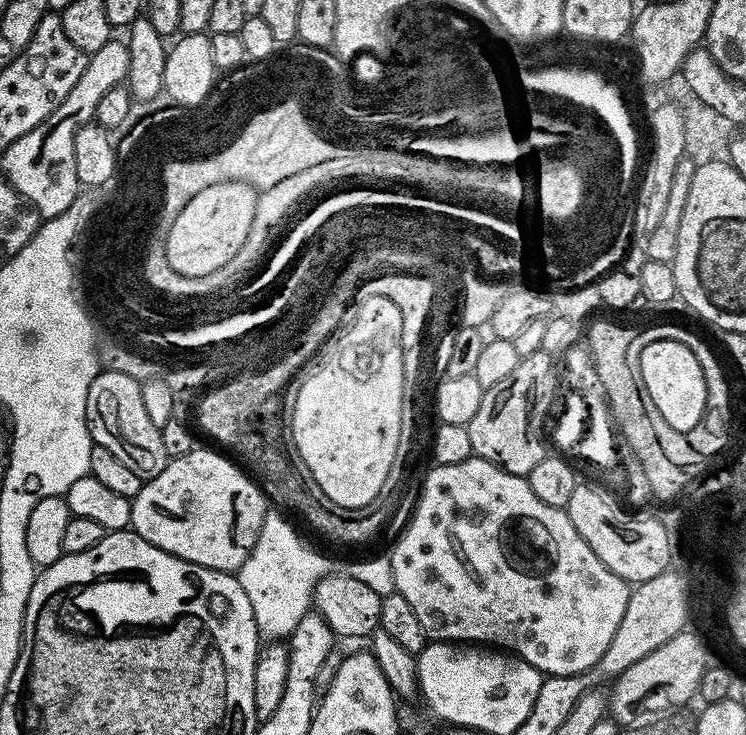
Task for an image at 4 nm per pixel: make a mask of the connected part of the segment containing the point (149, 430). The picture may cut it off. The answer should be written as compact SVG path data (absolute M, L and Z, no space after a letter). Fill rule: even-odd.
M111 370L97 372L94 382L90 382L86 398L86 418L93 444L106 446L106 450L115 454L124 465L130 466L134 474L151 478L162 474L170 457L166 454L166 446L162 446L161 429L154 426L154 422L150 422L146 415L140 386L141 381L128 377L126 373L114 373Z

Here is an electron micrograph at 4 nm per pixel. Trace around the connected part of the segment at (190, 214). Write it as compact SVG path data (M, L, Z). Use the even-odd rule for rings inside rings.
M241 180L218 182L214 186L206 186L186 202L182 212L174 221L174 226L168 230L168 241L165 244L165 256L170 266L180 275L198 276L218 271L230 258L238 254L242 244L247 241L251 222L254 220L255 208L258 201L257 189Z

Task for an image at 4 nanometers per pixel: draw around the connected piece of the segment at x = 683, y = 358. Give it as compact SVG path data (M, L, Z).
M659 340L639 349L638 369L655 415L680 434L694 430L698 418L702 418L708 405L706 378L702 378L702 366L698 366L698 358L694 358L694 354L690 354L682 342Z

